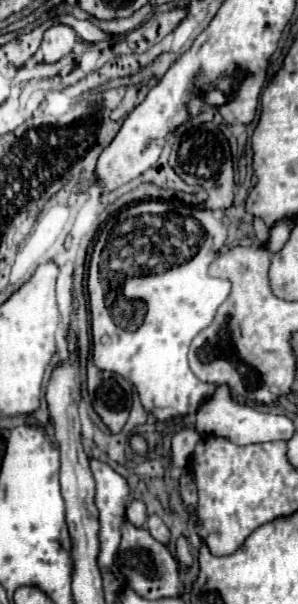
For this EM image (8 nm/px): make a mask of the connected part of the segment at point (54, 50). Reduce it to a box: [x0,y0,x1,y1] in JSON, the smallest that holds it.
[40,24,76,64]

